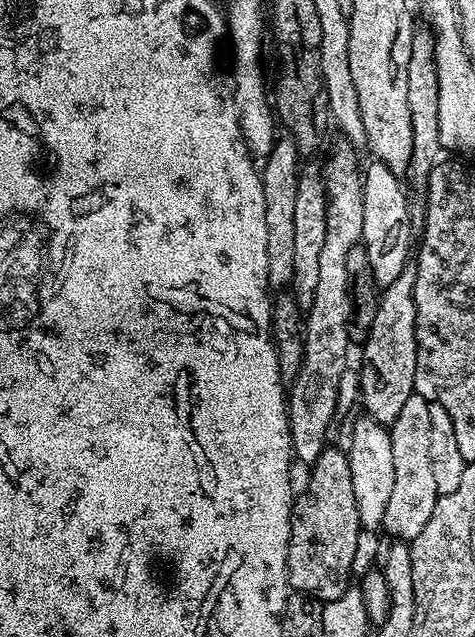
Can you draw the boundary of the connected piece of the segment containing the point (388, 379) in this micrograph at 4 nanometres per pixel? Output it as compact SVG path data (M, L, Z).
M416 261L406 262L403 272L397 279L380 291L375 312L375 324L371 324L369 337L363 343L365 349L365 366L369 369L369 378L361 382L361 398L365 401L364 413L374 418L380 426L390 427L399 416L403 404L415 392L415 360L417 359L417 341L415 340L415 276L417 275Z

